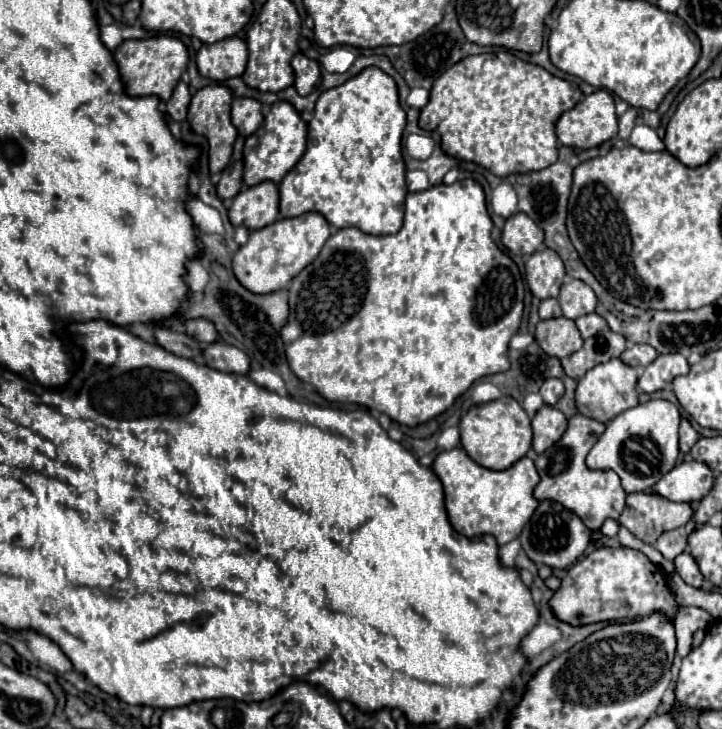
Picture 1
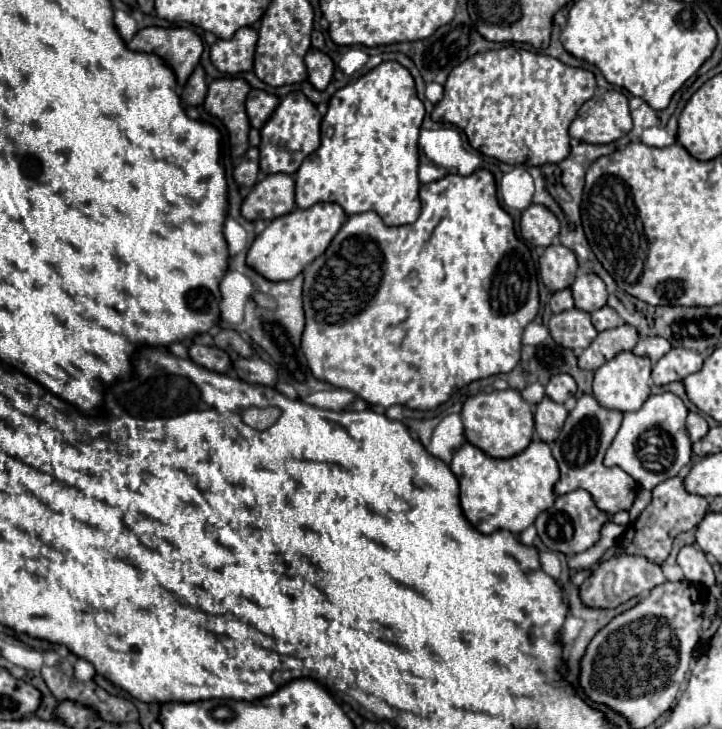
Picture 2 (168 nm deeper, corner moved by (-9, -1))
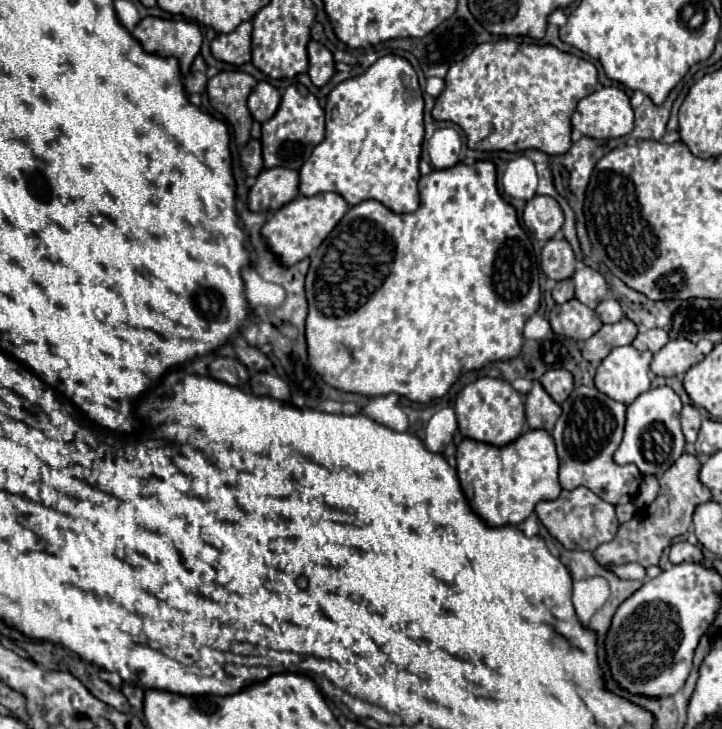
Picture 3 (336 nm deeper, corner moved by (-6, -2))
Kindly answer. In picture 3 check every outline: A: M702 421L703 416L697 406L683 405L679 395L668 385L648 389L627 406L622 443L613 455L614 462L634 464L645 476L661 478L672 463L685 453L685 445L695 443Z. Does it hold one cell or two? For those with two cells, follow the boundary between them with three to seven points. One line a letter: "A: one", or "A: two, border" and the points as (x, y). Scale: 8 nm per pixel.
A: two, border (683, 405), (679, 414), (679, 422), (683, 437), (687, 442)

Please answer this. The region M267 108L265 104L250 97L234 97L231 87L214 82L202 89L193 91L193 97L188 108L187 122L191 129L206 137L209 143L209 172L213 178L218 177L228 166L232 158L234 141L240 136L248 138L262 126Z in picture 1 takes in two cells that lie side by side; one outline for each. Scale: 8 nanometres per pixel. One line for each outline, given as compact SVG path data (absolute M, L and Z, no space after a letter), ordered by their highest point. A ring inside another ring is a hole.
M214 82L213 84L206 85L202 89L193 91L193 97L188 108L187 122L191 129L206 137L209 143L209 172L213 178L218 177L222 170L228 166L232 158L232 147L234 141L239 137L236 127L232 124L231 120L231 104L234 94L231 87L223 85L223 83Z
M250 97L233 98L231 104L231 120L237 133L248 138L262 126L267 108L265 104Z

